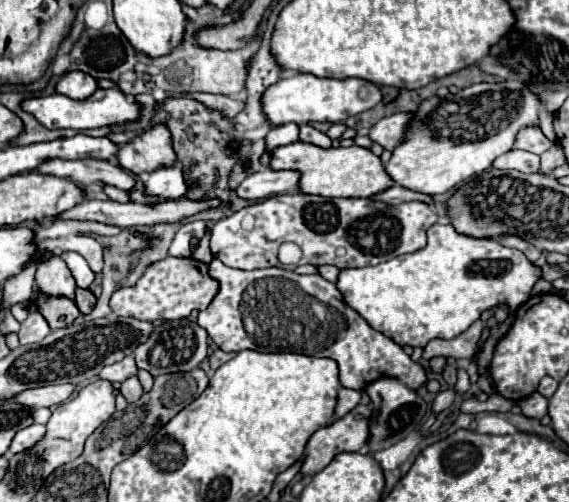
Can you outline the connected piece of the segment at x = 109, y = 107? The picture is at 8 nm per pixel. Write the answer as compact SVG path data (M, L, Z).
M96 89L94 95L88 99L76 101L70 97L62 97L58 93L46 95L46 97L30 97L20 103L20 107L34 115L44 127L48 129L94 129L94 127L104 127L104 125L114 125L114 123L126 123L126 121L136 121L140 117L140 109L136 101L128 101L122 91L118 89Z

